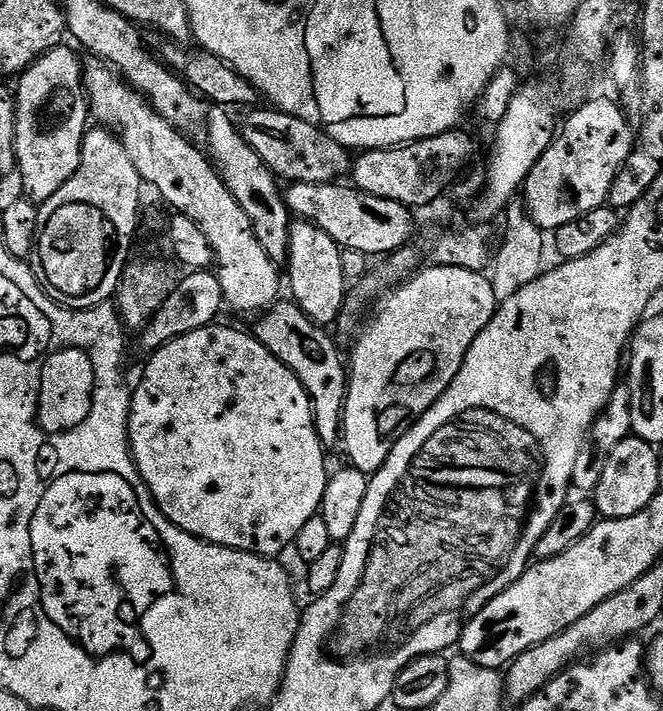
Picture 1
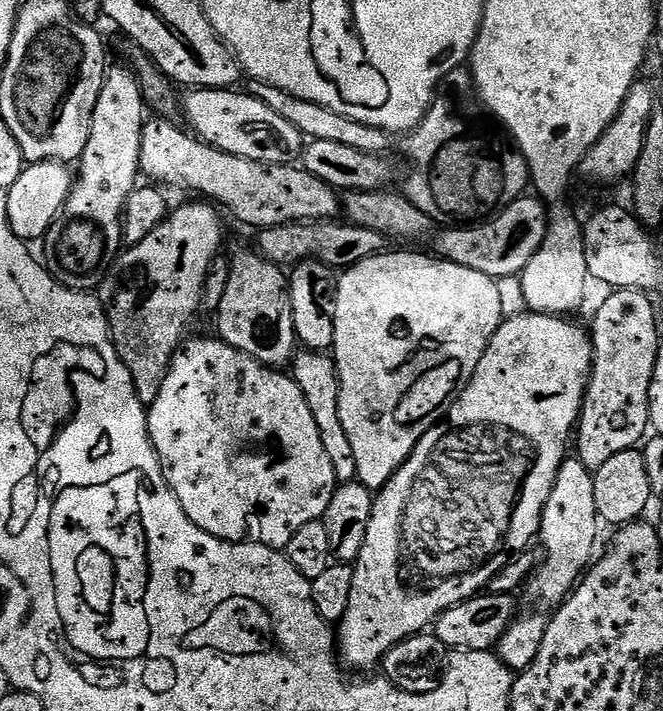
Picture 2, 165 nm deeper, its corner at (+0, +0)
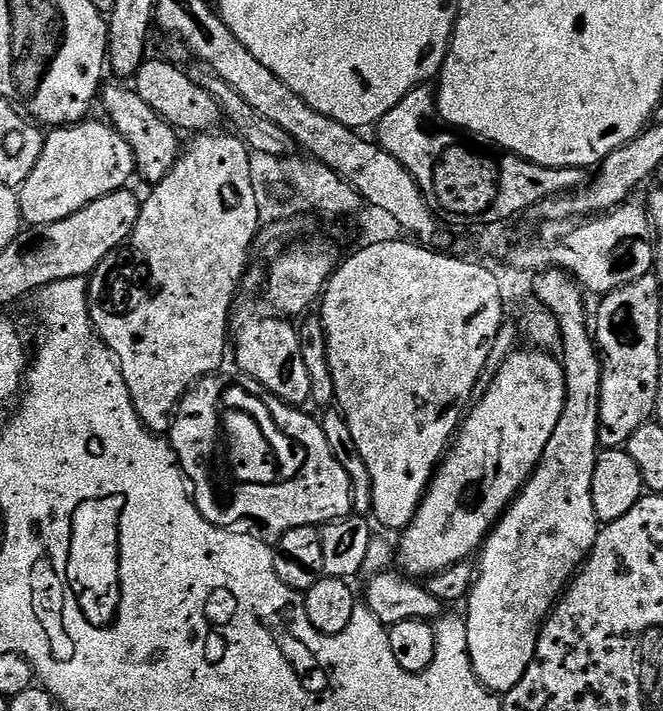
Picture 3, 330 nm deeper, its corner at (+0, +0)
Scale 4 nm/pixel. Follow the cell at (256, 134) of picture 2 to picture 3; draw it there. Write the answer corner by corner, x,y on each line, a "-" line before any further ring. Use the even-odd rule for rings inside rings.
145,59
136,72
134,87
142,102
146,102
150,110
154,110
167,124
171,124
181,133
203,134
213,131
219,125
216,123
222,120
218,102
214,102
214,98
210,98
210,94
206,94
202,86
193,82
183,67
180,69
175,63
165,60

